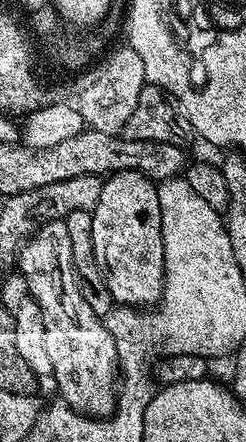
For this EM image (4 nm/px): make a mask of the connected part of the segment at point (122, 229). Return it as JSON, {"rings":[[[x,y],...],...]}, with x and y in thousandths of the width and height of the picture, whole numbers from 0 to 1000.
{"rings":[[[492,385],[472,394],[431,396],[411,425],[411,452],[394,452],[394,471],[370,477],[378,489],[378,579],[394,579],[394,606],[411,606],[427,643],[484,692],[549,697],[614,697],[663,670],[663,627],[671,624],[671,570],[663,568],[663,509],[654,507],[654,452],[646,450],[642,419],[618,405],[593,403],[565,385]]]}

